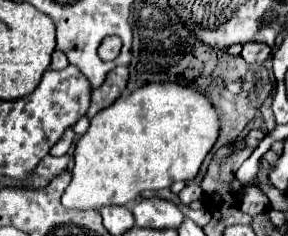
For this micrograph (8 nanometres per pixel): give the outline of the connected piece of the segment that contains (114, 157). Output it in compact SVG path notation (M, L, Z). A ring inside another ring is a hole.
M150 83L128 97L118 97L110 107L96 113L90 121L90 129L78 139L74 147L72 179L62 195L66 209L102 209L128 205L136 201L142 191L160 191L174 181L190 181L196 177L204 157L212 149L218 137L218 115L212 103L192 87L176 83Z

